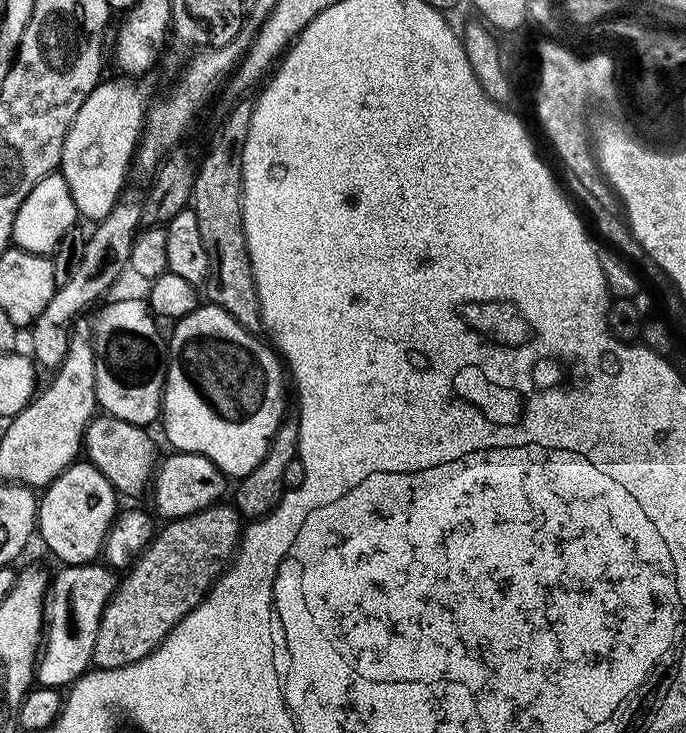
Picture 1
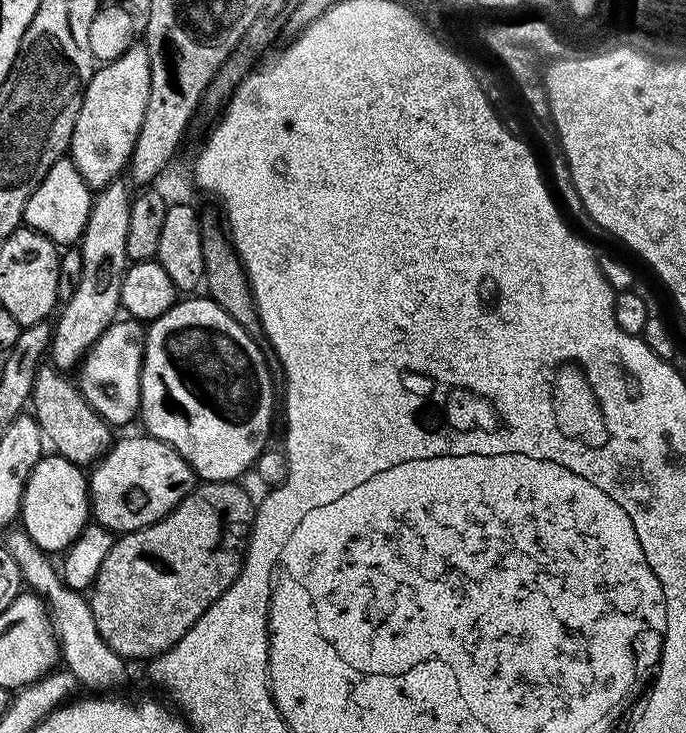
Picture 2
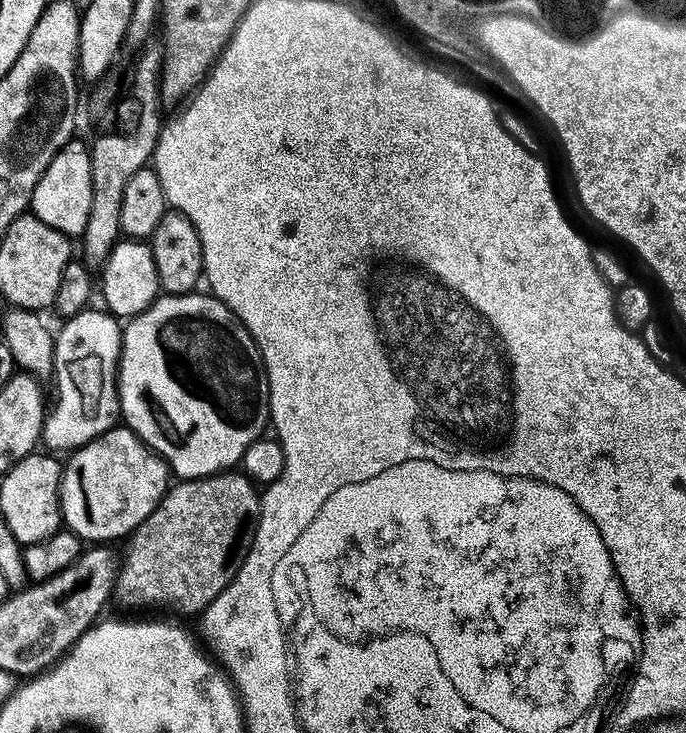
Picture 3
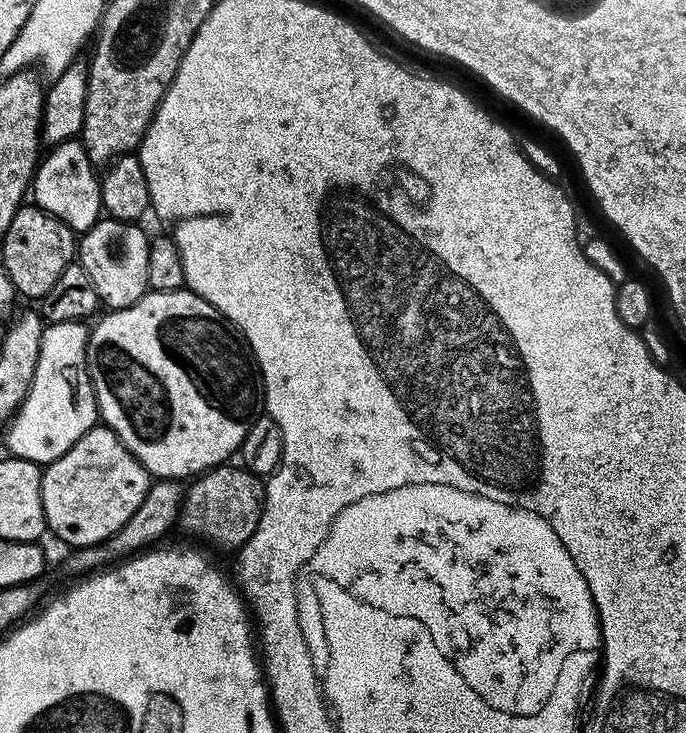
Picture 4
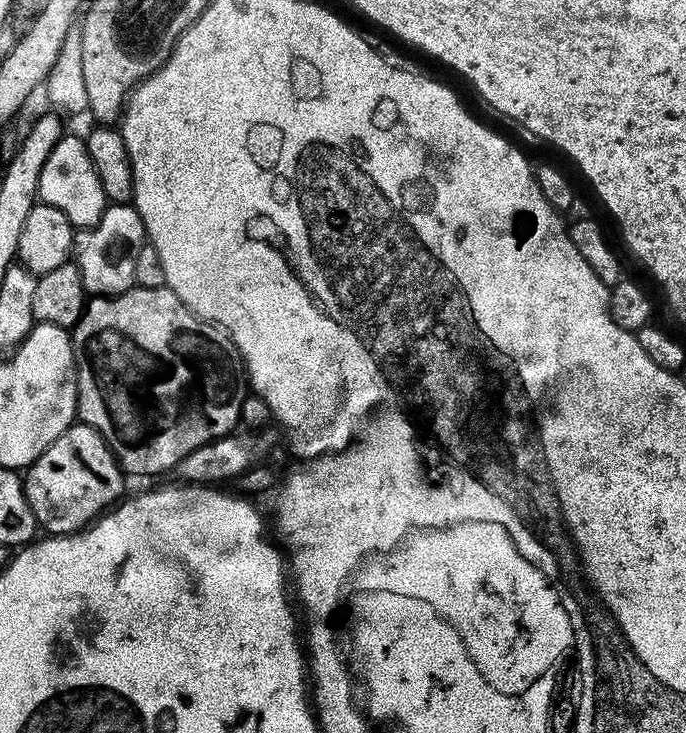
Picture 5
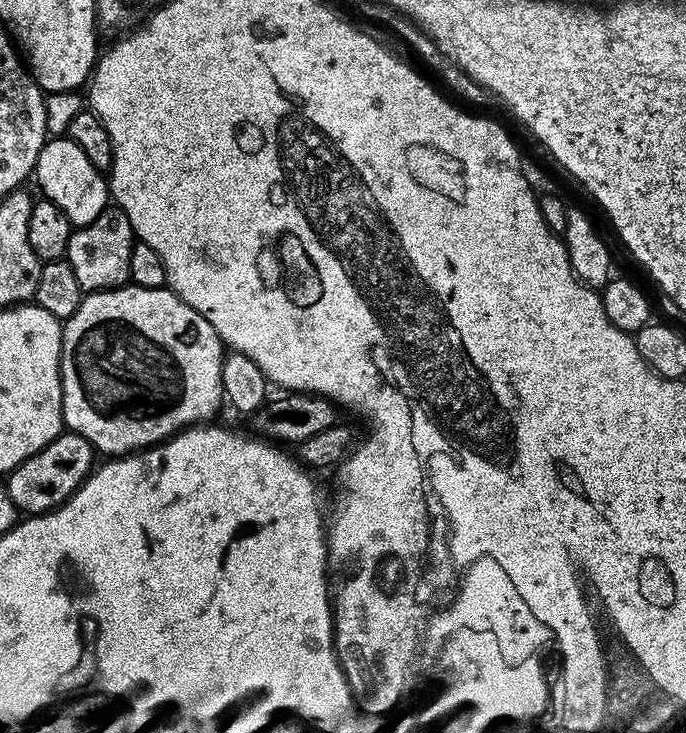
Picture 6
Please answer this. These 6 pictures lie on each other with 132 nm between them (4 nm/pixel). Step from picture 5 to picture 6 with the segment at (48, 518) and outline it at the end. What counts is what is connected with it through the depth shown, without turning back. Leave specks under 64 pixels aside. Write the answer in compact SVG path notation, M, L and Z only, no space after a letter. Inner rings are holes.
M61 431L54 442L7 473L8 493L14 506L24 514L43 514L51 512L59 504L65 504L91 474L94 467L92 456L94 457L94 449L89 440L82 438L77 432Z

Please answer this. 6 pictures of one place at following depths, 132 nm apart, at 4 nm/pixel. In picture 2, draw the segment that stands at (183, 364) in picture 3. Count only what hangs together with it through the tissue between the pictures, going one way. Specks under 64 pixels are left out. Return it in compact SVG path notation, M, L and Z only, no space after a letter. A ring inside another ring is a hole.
M196 298L181 299L170 310L166 310L166 314L162 314L158 319L151 321L147 325L144 337L144 361L140 371L140 411L138 416L141 421L144 419L144 424L148 427L145 428L147 435L169 444L192 467L192 471L196 473L201 481L227 480L236 482L241 479L240 475L247 468L249 471L255 465L256 460L259 459L268 444L266 443L268 435L272 432L272 401L274 401L271 378L267 372L267 362L264 360L261 347L248 336L247 331L212 299L192 299Z

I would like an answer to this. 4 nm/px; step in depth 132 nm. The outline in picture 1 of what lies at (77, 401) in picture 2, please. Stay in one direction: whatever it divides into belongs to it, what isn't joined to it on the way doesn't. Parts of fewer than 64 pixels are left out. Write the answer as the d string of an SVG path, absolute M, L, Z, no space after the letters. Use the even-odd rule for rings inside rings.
M97 414L84 431L83 455L112 483L121 497L145 495L158 467L156 444L147 427L131 424L117 416Z

